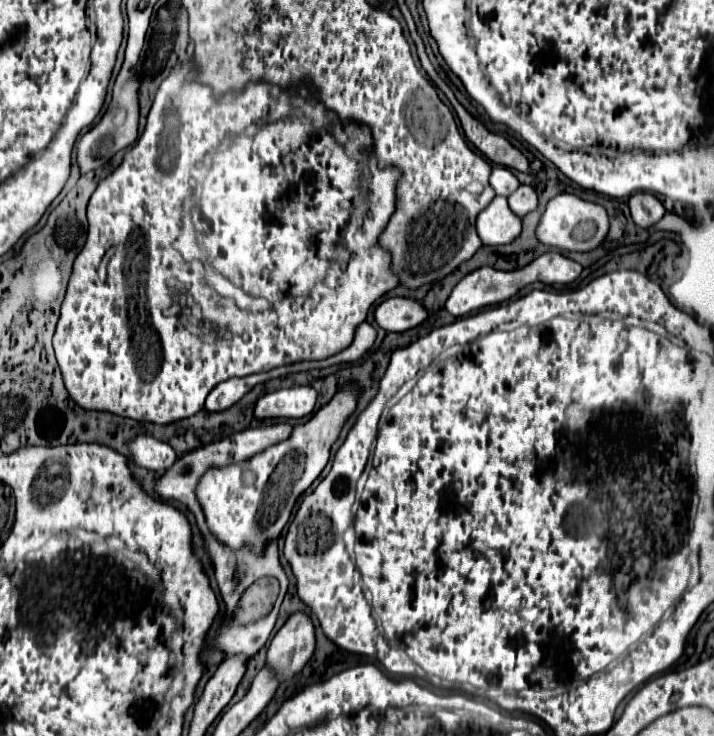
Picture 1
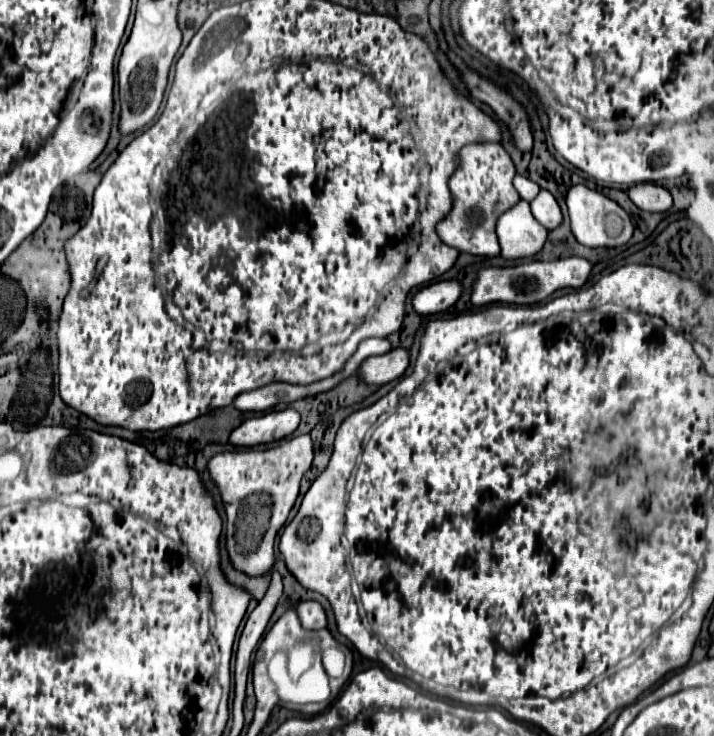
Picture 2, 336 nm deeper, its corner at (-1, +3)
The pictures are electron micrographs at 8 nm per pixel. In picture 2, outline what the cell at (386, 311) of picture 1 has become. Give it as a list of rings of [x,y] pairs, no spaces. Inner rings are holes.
[[[458,279],[438,281],[420,289],[414,295],[412,305],[420,315],[434,315],[452,307],[460,299],[460,295],[462,295],[462,283]]]

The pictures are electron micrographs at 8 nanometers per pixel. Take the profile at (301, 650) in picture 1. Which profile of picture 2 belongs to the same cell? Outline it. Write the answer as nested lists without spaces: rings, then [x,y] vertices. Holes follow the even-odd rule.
[[[302,601],[296,607],[296,611],[300,615],[302,627],[308,629],[308,631],[318,631],[318,629],[324,629],[328,625],[326,613],[324,613],[324,609],[318,601]]]

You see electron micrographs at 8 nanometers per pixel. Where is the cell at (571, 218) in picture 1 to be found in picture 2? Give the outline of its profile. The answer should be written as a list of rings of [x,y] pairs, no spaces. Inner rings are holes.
[[[576,185],[568,191],[568,197],[566,197],[566,205],[568,205],[568,213],[570,213],[570,223],[572,223],[572,233],[574,237],[589,248],[597,247],[618,247],[618,245],[624,245],[628,243],[632,233],[634,233],[634,225],[628,217],[628,213],[612,199],[608,199],[606,195],[602,195],[600,191],[594,191],[594,189],[588,189],[586,185]],[[610,213],[616,213],[618,217],[618,231],[614,229],[612,231],[612,217],[608,217]]]

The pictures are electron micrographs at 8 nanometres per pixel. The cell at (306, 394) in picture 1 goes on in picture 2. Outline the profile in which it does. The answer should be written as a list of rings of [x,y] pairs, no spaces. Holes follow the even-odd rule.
[[[294,409],[270,411],[260,417],[246,419],[240,427],[230,433],[230,445],[234,447],[256,447],[272,441],[280,441],[296,431],[300,415]]]

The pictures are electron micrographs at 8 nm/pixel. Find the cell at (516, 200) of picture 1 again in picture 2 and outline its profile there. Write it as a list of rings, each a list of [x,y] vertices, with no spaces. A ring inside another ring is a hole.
[[[542,189],[538,193],[538,197],[530,203],[532,207],[532,215],[546,227],[546,229],[556,229],[560,223],[562,223],[562,211],[560,211],[560,205],[556,203],[554,195],[546,189]]]

